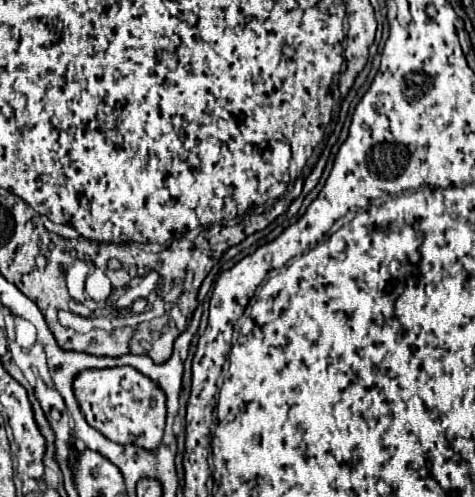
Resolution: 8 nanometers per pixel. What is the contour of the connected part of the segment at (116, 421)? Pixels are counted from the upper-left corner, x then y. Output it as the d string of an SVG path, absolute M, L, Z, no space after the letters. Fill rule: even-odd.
M134 367L86 369L74 377L72 389L84 419L104 437L122 445L134 443L144 449L158 447L166 421L166 397L154 381L146 379Z

